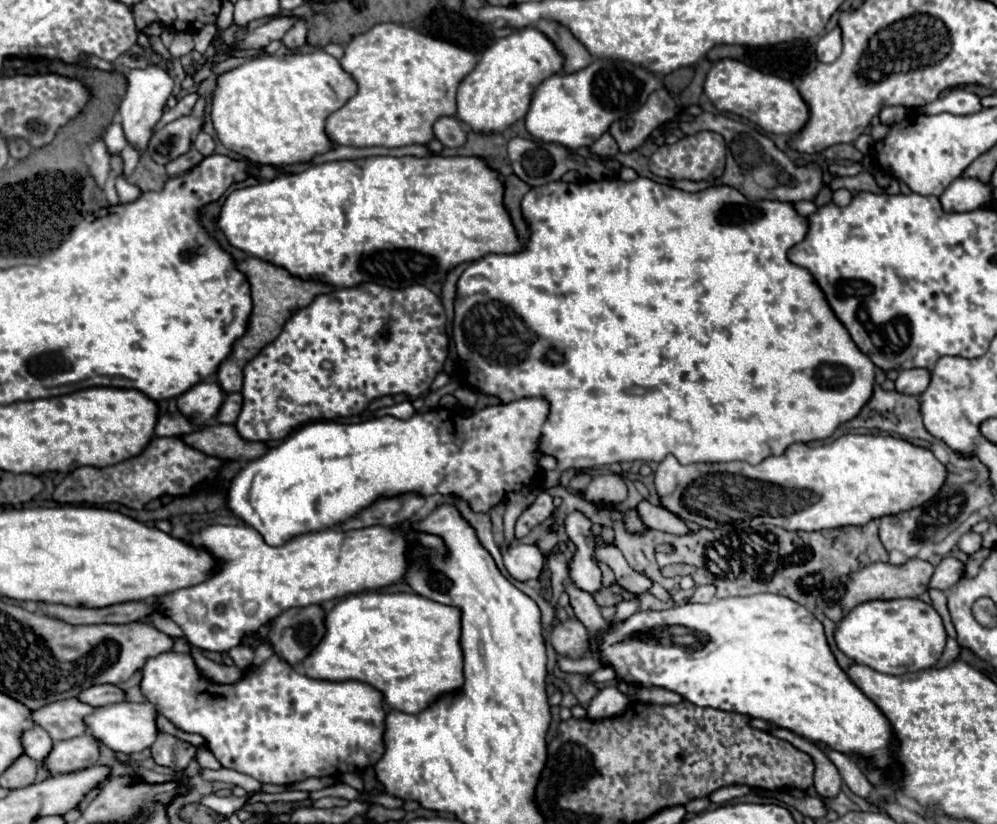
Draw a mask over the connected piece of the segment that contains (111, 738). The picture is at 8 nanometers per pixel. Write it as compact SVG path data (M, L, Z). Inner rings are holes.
M119 702L119 704L95 708L91 716L83 718L83 724L87 726L87 732L95 742L99 742L99 744L103 742L113 752L131 754L131 752L141 752L155 742L155 738L157 738L155 714L157 714L157 710L149 702L143 702L143 704Z

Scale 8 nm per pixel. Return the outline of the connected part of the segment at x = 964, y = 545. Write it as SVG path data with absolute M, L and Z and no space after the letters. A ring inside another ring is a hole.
M969 532L969 534L963 534L957 542L959 550L965 552L967 556L975 554L977 550L981 550L981 534L975 534L975 532Z

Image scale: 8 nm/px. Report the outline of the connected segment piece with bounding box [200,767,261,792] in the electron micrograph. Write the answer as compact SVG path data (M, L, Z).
M203 768L200 772L200 776L202 776L205 780L211 782L225 782L229 784L233 784L236 786L240 786L246 790L246 792L254 792L259 789L261 783L256 781L251 776L241 774L237 771L220 768L219 770L211 770L207 768Z

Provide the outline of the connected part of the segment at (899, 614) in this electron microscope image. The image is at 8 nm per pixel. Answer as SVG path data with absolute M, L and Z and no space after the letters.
M903 598L869 600L855 606L837 622L833 638L837 648L857 664L865 664L883 674L905 674L935 666L935 656L943 652L947 634L931 604Z

